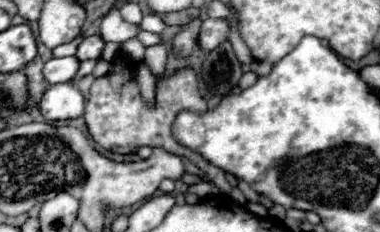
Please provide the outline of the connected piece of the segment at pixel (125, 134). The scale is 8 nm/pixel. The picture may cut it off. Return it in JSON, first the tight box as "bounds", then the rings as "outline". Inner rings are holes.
{"bounds":[84,55,232,195],"outline":[[[118,55],[116,59],[112,59],[110,73],[92,83],[84,119],[86,119],[86,125],[88,125],[92,139],[100,147],[110,149],[114,153],[134,153],[142,145],[160,147],[168,153],[190,159],[194,165],[198,165],[210,177],[210,181],[224,195],[230,195],[232,187],[228,185],[228,181],[224,177],[224,171],[220,167],[214,167],[212,163],[208,163],[200,153],[186,149],[184,145],[180,145],[174,139],[172,123],[176,121],[178,113],[182,113],[182,111],[192,111],[192,113],[206,113],[208,111],[206,101],[198,93],[198,81],[196,81],[196,73],[192,69],[182,69],[166,79],[160,79],[156,83],[156,107],[148,109],[140,97],[140,89],[136,83],[136,63],[132,63],[124,55]]]}

